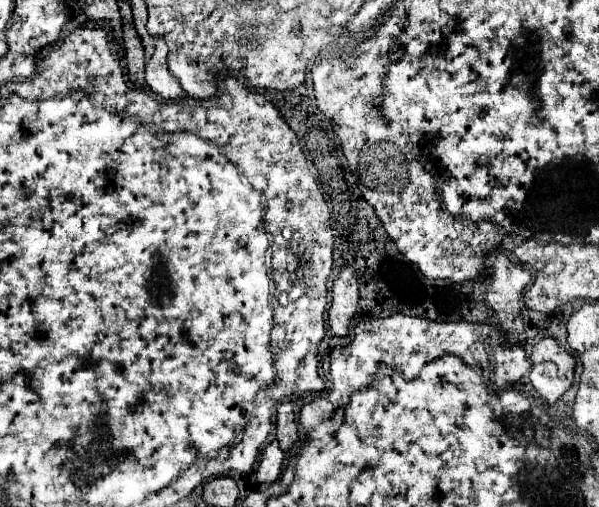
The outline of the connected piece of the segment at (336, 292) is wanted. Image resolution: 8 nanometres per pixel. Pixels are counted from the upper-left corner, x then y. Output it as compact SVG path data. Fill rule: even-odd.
M344 267L332 285L332 305L328 309L328 323L332 335L346 337L350 319L358 303L358 281L350 267Z

